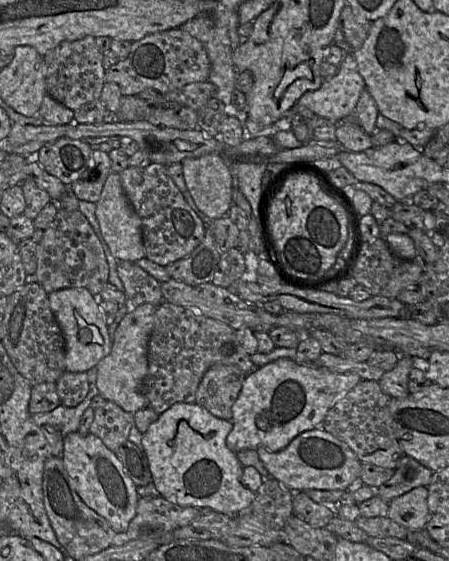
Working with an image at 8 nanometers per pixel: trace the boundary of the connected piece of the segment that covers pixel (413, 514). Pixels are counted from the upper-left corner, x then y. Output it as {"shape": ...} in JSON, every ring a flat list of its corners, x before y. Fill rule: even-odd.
{"shape":[[424,486,388,502,387,517,410,531,425,529,428,515,428,488]]}

